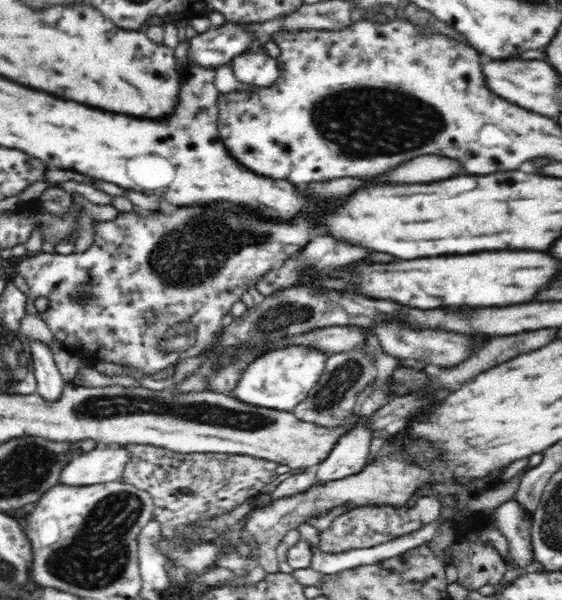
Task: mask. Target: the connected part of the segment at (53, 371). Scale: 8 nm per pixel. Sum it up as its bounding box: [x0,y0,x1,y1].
[30,341,67,402]

